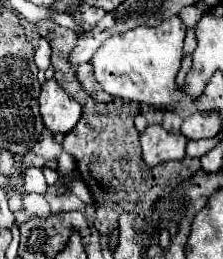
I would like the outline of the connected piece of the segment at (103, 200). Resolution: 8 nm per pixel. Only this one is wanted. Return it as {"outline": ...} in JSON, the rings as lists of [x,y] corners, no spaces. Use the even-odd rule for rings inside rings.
{"outline":[[[40,20],[32,26],[40,36],[52,40],[52,66],[56,70],[54,78],[62,82],[62,88],[66,88],[66,92],[70,92],[74,100],[82,104],[82,116],[78,124],[64,136],[62,148],[64,152],[76,158],[78,172],[92,192],[94,210],[96,210],[94,226],[98,228],[100,234],[116,234],[118,232],[116,220],[120,212],[136,212],[148,220],[154,212],[154,202],[172,192],[182,180],[188,180],[200,168],[200,160],[182,158],[178,162],[170,162],[168,168],[164,166],[146,168],[142,160],[142,148],[138,142],[138,130],[134,126],[134,116],[140,112],[140,106],[136,102],[120,98],[114,98],[114,106],[96,102],[88,92],[84,92],[76,76],[76,68],[70,66],[68,62],[68,56],[78,40],[76,32],[70,28],[60,28],[52,20]]]}

